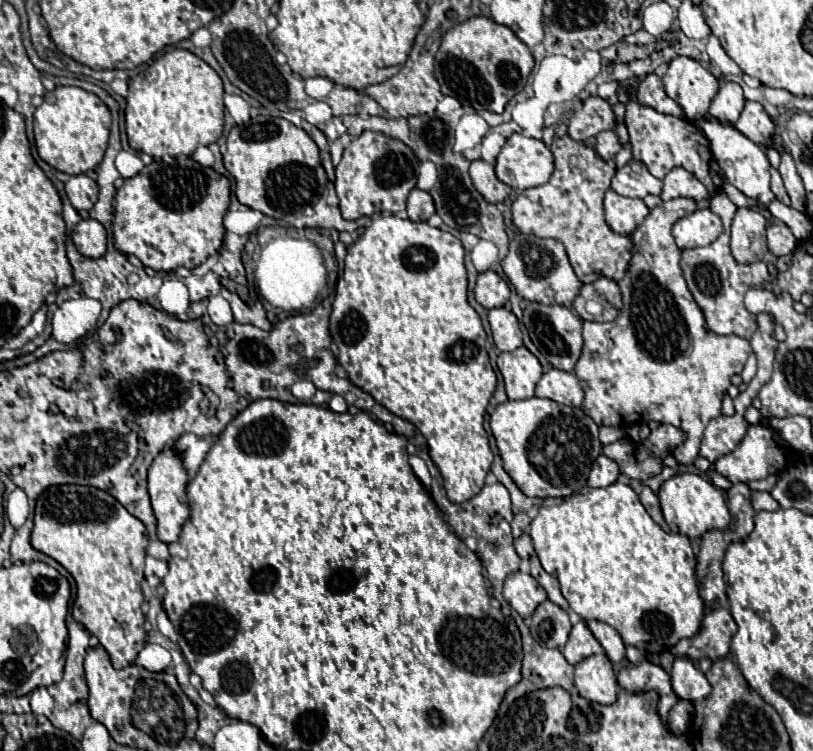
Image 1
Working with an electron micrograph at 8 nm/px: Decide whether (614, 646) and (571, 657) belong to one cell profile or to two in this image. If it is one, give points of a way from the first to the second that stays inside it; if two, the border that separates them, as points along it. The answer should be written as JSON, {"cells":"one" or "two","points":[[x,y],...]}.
{"cells":"two","points":[[587,622],[590,631],[592,631],[592,635],[596,637],[596,639],[600,642],[600,645],[602,645],[602,647],[604,648],[605,654]]}

